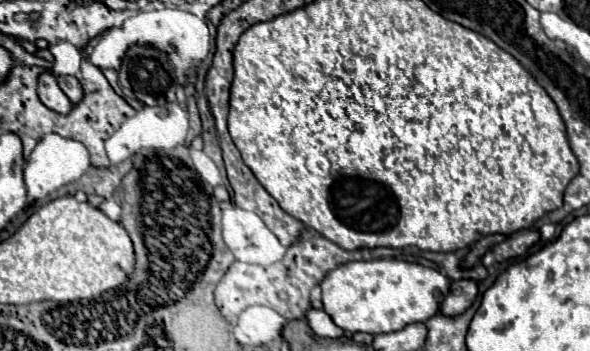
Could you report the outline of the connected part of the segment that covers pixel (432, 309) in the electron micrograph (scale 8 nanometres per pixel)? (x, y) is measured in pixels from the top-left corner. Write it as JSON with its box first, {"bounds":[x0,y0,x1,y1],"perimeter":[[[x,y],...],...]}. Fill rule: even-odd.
{"bounds":[322,260,450,334],"perimeter":[[[400,260],[348,262],[326,274],[322,280],[324,312],[346,332],[384,334],[402,330],[414,322],[426,322],[438,314],[438,304],[446,298],[450,280],[434,268]]]}

